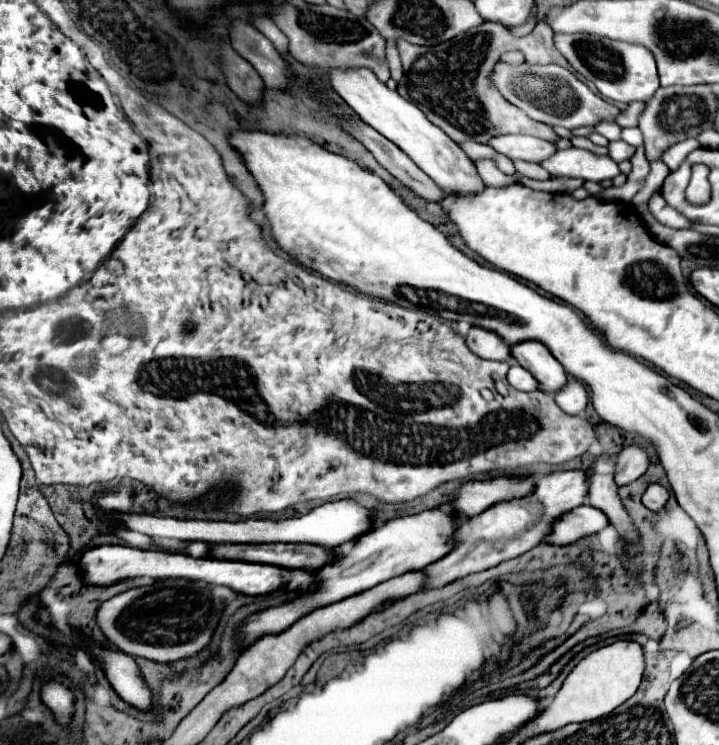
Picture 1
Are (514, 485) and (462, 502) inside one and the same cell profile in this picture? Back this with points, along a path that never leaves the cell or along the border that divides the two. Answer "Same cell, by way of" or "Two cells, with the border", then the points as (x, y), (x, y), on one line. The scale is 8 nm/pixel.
Same cell, by way of (488, 500)

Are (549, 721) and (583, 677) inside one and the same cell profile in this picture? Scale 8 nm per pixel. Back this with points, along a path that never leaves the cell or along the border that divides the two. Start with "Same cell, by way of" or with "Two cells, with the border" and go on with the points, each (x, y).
Same cell, by way of (566, 698)

